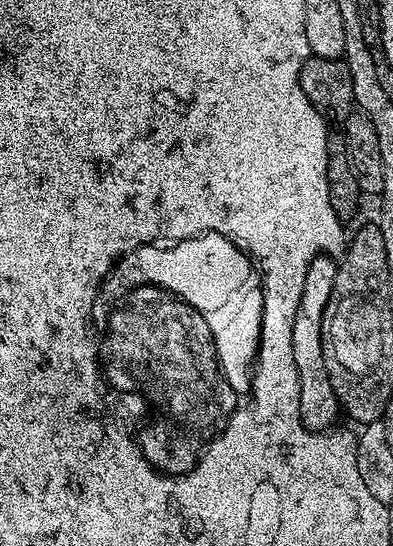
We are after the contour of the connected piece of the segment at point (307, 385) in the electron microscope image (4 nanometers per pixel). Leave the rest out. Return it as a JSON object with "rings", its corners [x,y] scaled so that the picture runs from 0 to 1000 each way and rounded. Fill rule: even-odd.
{"rings":[[[807,467],[779,496],[779,518],[768,526],[768,544],[748,577],[746,614],[740,626],[748,636],[748,668],[758,672],[758,738],[763,740],[763,771],[796,789],[832,789],[858,777],[855,762],[870,751],[855,729],[850,709],[842,707],[840,687],[822,665],[822,636],[814,626],[819,614],[819,584],[824,564],[840,548],[845,520],[855,509],[858,480],[835,467]]]}

